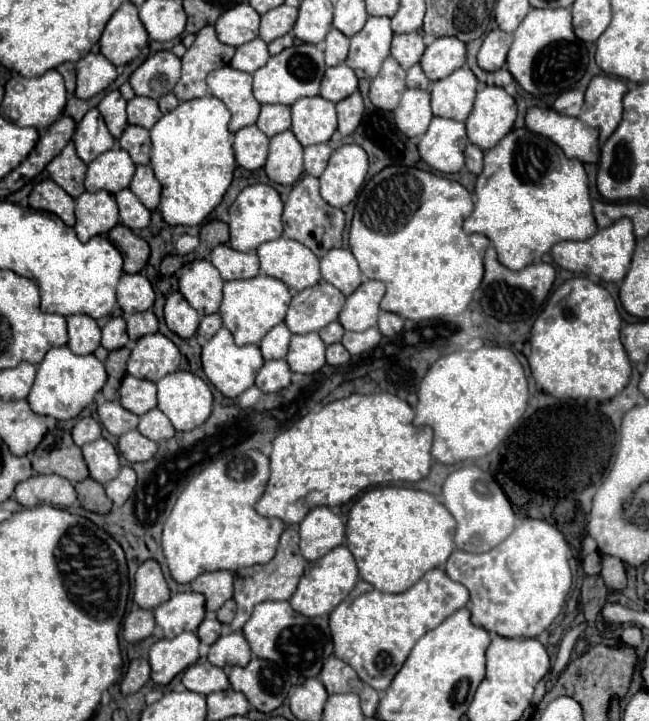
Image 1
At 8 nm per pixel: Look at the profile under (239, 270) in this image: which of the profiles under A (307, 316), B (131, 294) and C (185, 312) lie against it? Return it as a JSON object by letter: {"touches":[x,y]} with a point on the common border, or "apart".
{"A":"apart","B":"apart","C":"apart"}

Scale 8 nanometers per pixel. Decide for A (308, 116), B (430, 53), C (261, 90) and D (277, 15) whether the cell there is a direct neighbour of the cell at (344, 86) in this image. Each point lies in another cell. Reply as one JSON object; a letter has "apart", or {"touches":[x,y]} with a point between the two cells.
{"A":{"touches":[327,100]},"B":"apart","C":{"touches":[321,80]},"D":"apart"}

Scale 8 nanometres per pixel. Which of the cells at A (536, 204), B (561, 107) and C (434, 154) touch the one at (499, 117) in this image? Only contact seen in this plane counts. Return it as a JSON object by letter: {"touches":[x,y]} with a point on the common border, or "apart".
{"A":{"touches":[499,140]},"B":"apart","C":{"touches":[466,132]}}

